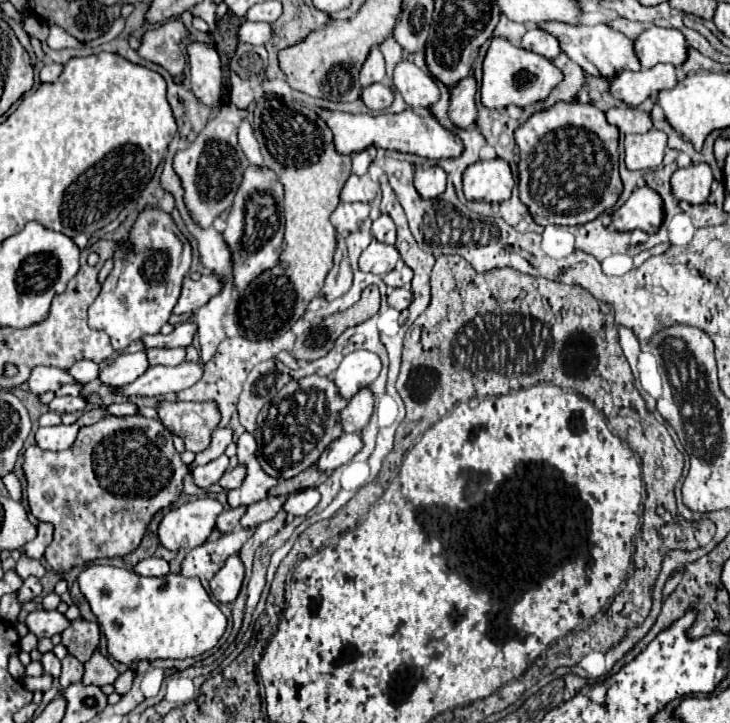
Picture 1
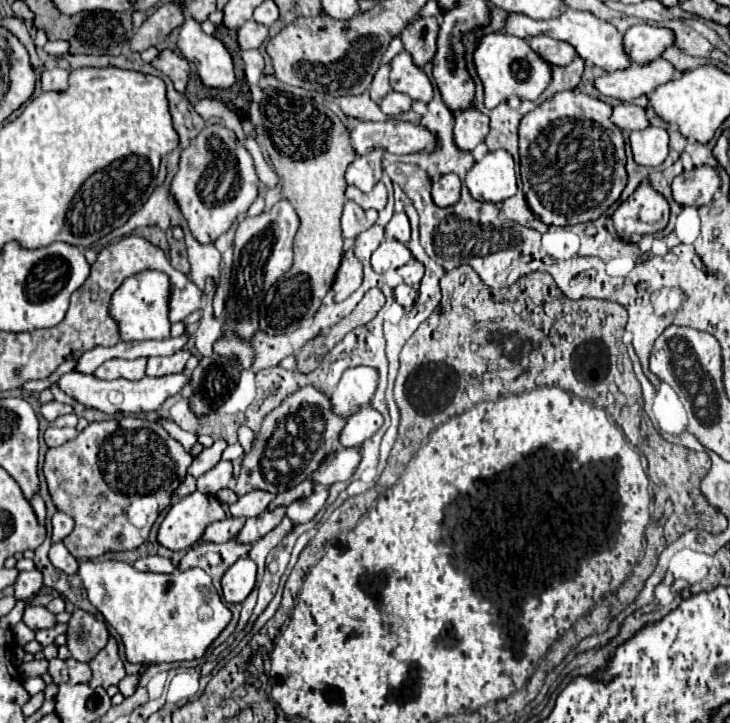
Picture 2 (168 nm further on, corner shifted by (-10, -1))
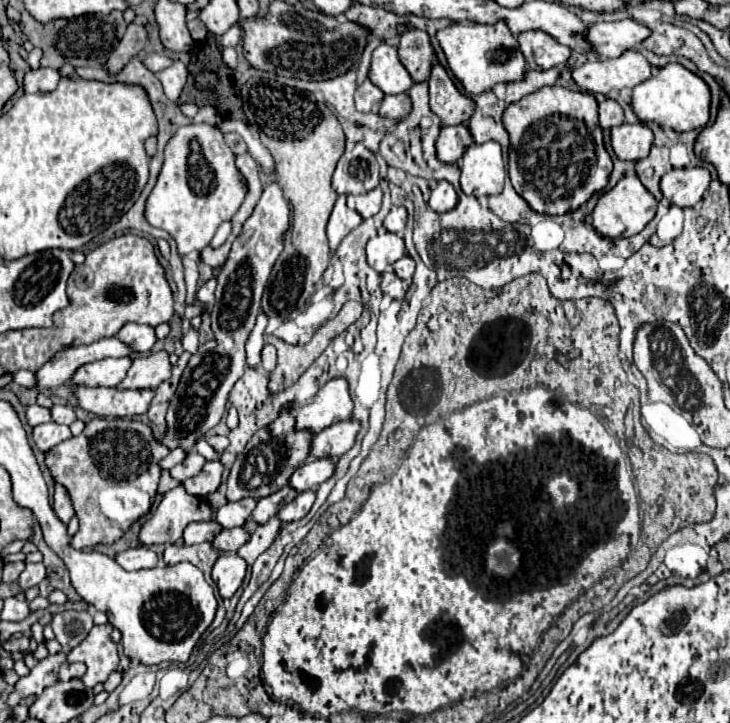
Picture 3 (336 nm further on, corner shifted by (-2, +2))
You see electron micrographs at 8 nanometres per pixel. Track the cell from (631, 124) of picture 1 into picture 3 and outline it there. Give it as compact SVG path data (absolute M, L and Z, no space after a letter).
M605 99L599 103L599 121L603 129L611 129L615 125L623 125L625 123L625 115L621 105L615 99Z

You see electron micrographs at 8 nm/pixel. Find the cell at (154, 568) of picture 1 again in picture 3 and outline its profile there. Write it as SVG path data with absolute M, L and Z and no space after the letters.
M141 545L135 549L127 549L121 555L115 557L115 561L127 569L127 571L135 571L135 569L151 569L159 565L159 557L155 555L155 551L151 551L149 547Z

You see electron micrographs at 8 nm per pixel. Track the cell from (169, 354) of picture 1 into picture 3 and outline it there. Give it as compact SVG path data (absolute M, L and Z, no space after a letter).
M147 353L133 359L127 377L119 383L121 389L145 389L145 387L159 387L159 383L171 377L171 363L169 353Z

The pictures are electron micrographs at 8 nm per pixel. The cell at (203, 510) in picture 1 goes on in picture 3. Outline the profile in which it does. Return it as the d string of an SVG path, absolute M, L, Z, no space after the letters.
M183 485L167 491L151 519L141 527L143 545L171 545L181 539L191 521L209 521L211 507L205 499L189 495Z

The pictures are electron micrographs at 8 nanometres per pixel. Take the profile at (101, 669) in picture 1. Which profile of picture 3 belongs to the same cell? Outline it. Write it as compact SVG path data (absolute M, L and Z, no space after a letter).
M95 625L91 633L67 655L69 663L85 663L87 671L83 675L83 683L87 687L95 687L97 683L105 683L107 677L117 669L119 655L117 645L109 637L111 625Z

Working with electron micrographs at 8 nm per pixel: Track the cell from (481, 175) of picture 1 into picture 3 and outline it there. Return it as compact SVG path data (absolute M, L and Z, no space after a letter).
M495 141L467 147L459 161L461 187L465 195L499 195L505 183L505 163L501 157L501 147Z

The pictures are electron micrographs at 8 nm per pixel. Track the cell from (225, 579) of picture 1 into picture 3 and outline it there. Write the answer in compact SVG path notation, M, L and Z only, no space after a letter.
M233 551L223 553L217 563L213 565L213 581L219 587L219 595L223 599L231 599L235 595L235 591L241 587L243 579L245 579L245 571L247 571L247 563Z

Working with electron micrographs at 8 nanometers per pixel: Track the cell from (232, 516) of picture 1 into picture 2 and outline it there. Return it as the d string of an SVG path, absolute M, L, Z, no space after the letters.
M231 516L221 520L221 522L213 522L211 526L205 528L203 540L207 540L207 542L227 542L227 540L231 540L239 534L243 524L245 524L243 518L231 518Z

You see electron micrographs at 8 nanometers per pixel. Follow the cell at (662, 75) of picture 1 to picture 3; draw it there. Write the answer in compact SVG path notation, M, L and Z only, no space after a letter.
M635 49L625 51L617 59L589 57L585 65L573 69L575 83L589 93L611 93L635 85L651 77L651 63Z

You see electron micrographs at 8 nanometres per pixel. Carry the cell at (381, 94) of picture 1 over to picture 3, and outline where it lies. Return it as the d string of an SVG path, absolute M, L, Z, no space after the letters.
M407 93L385 95L383 103L379 103L379 115L387 119L403 119L411 111L411 99Z

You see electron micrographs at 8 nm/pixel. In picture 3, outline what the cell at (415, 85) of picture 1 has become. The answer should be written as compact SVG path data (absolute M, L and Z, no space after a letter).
M381 43L373 51L371 59L371 69L369 69L369 79L385 93L385 95L395 95L395 93L407 93L413 83L407 73L407 69L401 65L397 57L397 47Z

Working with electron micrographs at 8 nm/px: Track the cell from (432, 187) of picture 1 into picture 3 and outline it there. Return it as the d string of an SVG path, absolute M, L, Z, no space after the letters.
M437 181L437 185L431 189L429 205L431 205L431 209L437 211L437 213L451 211L451 209L457 205L457 193L455 193L455 189L451 187L451 183Z

